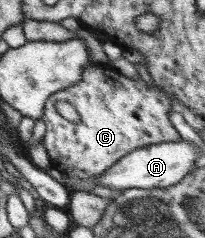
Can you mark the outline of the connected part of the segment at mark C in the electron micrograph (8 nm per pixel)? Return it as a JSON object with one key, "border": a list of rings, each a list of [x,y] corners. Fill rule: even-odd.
{"border":[[[89,65],[82,72],[82,79],[68,89],[61,89],[53,93],[45,101],[43,116],[46,124],[45,136],[43,137],[44,147],[49,153],[49,160],[54,169],[62,174],[74,175],[76,178],[90,180],[98,178],[107,170],[122,159],[127,153],[146,146],[156,145],[164,142],[173,142],[181,139],[177,129],[174,129],[169,118],[169,111],[172,109],[172,102],[164,93],[164,90],[154,88],[142,78],[134,80],[118,72],[112,65]],[[57,101],[68,101],[76,107],[81,115],[81,122],[70,122],[59,117],[56,111]]]}

